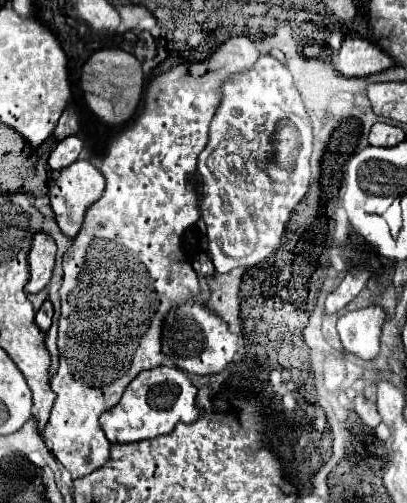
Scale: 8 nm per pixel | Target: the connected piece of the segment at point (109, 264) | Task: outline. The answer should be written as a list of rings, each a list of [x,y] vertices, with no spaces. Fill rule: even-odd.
[[[233,36],[227,42],[223,42],[215,54],[211,58],[207,58],[201,64],[193,64],[187,68],[178,68],[178,65],[162,73],[153,80],[153,84],[149,84],[147,92],[145,92],[145,104],[143,110],[135,116],[135,120],[131,120],[131,124],[125,126],[125,130],[115,136],[109,144],[109,150],[105,154],[105,158],[101,160],[101,172],[105,176],[105,190],[101,194],[101,198],[97,202],[93,202],[87,212],[85,212],[85,220],[83,226],[79,230],[79,234],[71,240],[69,250],[63,256],[63,284],[59,288],[59,296],[61,296],[61,318],[59,318],[59,340],[57,340],[57,348],[59,348],[59,368],[55,372],[55,376],[51,378],[51,390],[57,394],[55,404],[51,408],[51,418],[43,430],[45,440],[51,444],[51,450],[55,452],[57,460],[71,472],[73,478],[81,478],[93,470],[97,470],[99,466],[103,466],[109,458],[109,440],[105,436],[105,432],[99,426],[99,416],[109,410],[111,406],[115,406],[119,402],[119,398],[123,396],[123,390],[129,386],[129,382],[141,372],[141,370],[149,370],[155,366],[161,366],[161,362],[165,360],[165,354],[161,352],[161,332],[163,332],[163,324],[167,314],[177,308],[179,304],[185,304],[189,300],[193,300],[199,292],[199,278],[197,272],[193,270],[191,262],[186,259],[185,253],[181,247],[181,240],[185,230],[191,228],[197,220],[199,220],[199,186],[195,182],[197,178],[197,158],[203,152],[205,144],[207,144],[207,132],[209,132],[209,124],[211,118],[215,114],[215,108],[219,104],[219,88],[221,82],[225,82],[227,78],[231,78],[235,72],[247,70],[249,66],[253,66],[253,62],[259,58],[259,50],[253,44],[253,40],[249,40],[247,36]]]

